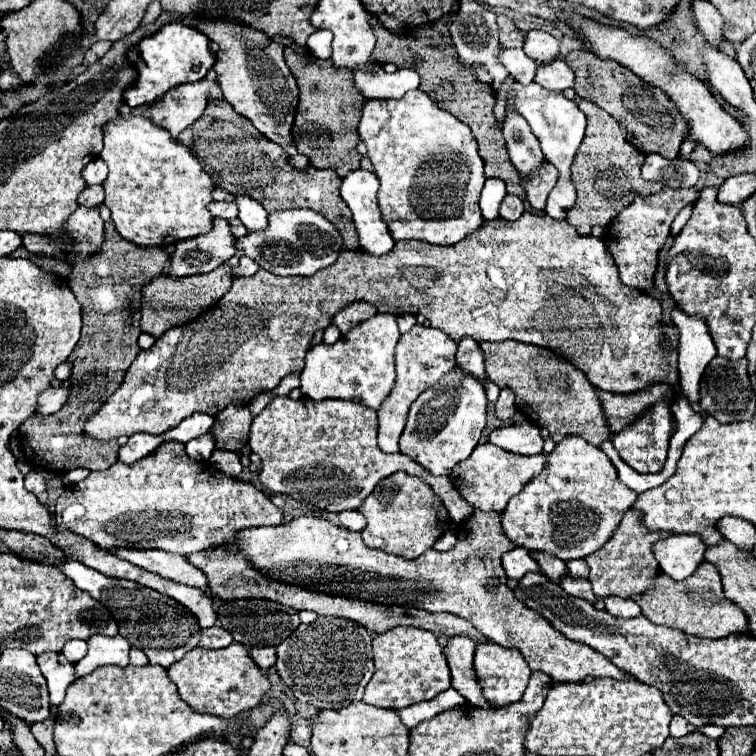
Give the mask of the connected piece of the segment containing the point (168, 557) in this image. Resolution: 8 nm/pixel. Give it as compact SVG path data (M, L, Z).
M113 549L113 553L119 559L131 561L133 565L139 565L139 567L143 567L143 569L147 569L147 571L163 577L163 579L201 589L203 593L213 597L205 573L201 573L201 569L191 565L187 561L187 557L181 557L177 553L157 551L157 549L147 549L147 551L141 551L141 549Z

